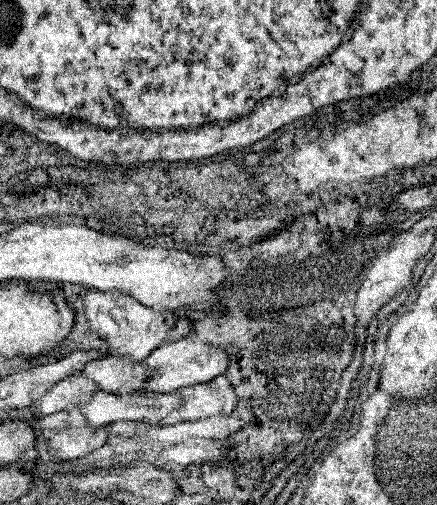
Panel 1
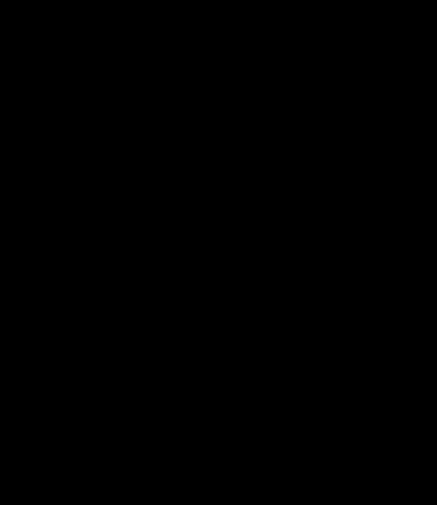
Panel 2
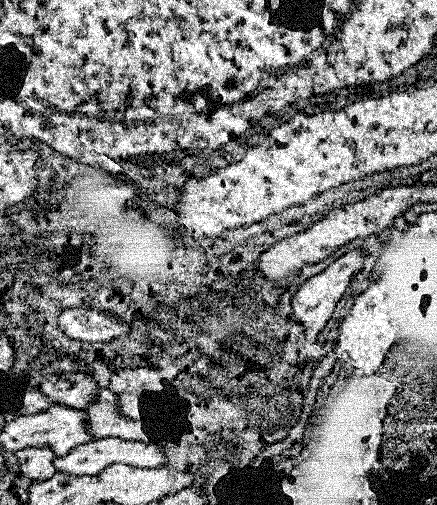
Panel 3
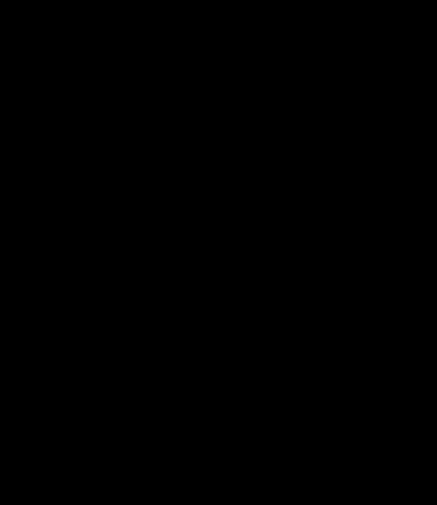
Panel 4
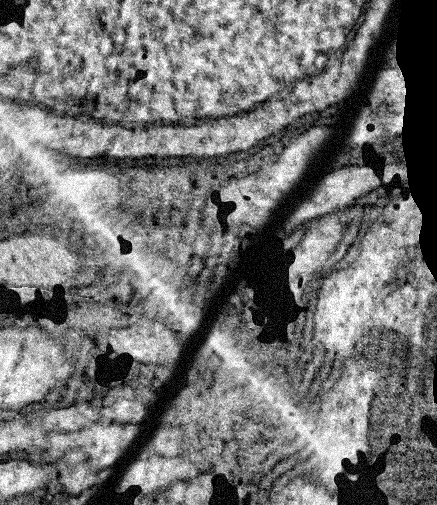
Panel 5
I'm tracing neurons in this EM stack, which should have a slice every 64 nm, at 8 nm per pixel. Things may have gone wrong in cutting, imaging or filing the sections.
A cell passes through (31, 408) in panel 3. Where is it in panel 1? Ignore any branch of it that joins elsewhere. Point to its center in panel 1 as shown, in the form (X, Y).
(67, 394)

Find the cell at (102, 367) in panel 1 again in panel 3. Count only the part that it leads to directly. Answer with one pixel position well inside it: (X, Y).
(72, 391)

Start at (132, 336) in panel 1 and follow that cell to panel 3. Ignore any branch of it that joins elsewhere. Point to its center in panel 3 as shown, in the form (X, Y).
(81, 324)

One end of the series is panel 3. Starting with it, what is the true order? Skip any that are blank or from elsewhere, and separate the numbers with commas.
3, 5, 1

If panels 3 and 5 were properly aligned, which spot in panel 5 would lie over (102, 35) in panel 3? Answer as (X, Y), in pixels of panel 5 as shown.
(102, 38)

